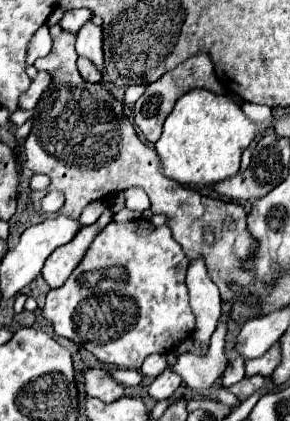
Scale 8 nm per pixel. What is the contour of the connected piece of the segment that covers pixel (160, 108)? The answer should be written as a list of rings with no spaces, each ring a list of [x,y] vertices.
[[[195,53],[193,57],[185,59],[179,67],[175,67],[173,71],[167,71],[163,77],[159,77],[155,83],[149,83],[145,93],[141,95],[141,99],[135,103],[133,107],[133,119],[135,119],[135,125],[139,127],[139,131],[143,133],[143,137],[149,141],[149,143],[155,143],[161,135],[161,127],[163,127],[163,121],[167,119],[167,115],[173,111],[173,105],[175,101],[185,95],[187,91],[191,89],[207,89],[207,91],[213,91],[213,93],[223,93],[223,87],[221,83],[217,81],[215,77],[215,71],[213,71],[213,61],[207,53]]]

